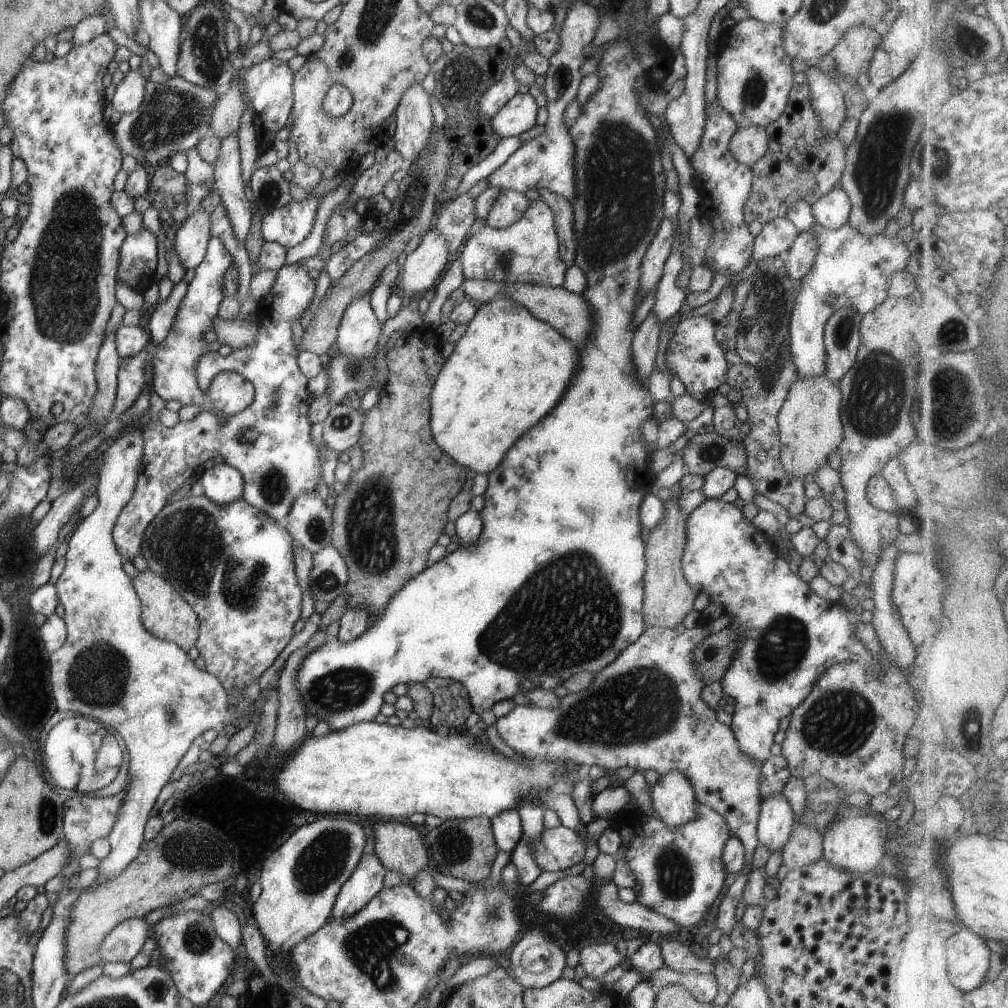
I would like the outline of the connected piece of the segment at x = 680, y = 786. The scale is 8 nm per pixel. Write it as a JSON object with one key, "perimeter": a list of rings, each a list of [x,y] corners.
{"perimeter":[[[669,770],[657,778],[650,788],[648,800],[659,820],[669,828],[677,828],[696,817],[693,786],[677,770]]]}

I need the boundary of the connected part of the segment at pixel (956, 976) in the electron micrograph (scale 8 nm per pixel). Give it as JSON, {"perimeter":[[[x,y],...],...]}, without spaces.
{"perimeter":[[[964,926],[955,935],[949,935],[947,945],[949,978],[953,984],[964,994],[981,988],[991,956],[986,939]]]}

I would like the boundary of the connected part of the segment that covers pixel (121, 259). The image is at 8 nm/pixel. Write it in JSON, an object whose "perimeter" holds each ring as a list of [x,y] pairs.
{"perimeter":[[[145,227],[128,234],[118,250],[116,278],[135,292],[143,293],[154,282],[157,240]]]}

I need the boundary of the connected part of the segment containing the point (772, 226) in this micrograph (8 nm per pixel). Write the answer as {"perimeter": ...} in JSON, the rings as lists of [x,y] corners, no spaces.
{"perimeter":[[[786,216],[772,218],[754,237],[750,260],[764,262],[767,258],[784,255],[797,234],[797,228]]]}

